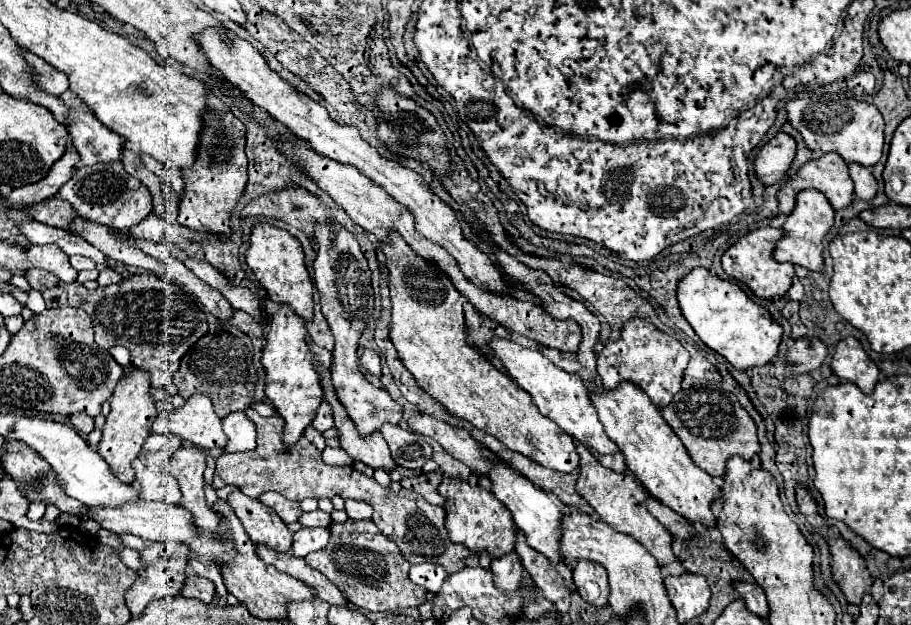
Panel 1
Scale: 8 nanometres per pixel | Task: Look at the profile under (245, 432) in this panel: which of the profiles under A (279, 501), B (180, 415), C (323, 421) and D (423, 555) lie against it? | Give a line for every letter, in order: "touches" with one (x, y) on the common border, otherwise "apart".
A: apart
B: touches (224, 433)
C: apart
D: touches (255, 440)

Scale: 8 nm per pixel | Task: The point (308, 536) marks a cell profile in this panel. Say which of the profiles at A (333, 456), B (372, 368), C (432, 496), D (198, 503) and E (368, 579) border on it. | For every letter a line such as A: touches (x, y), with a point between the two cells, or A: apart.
A: apart
B: apart
C: apart
D: apart
E: touches (323, 546)

